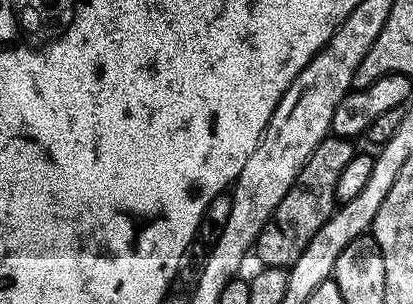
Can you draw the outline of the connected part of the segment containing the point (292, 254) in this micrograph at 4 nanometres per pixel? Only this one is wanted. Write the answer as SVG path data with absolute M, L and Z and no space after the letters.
M325 137L322 143L306 159L302 171L298 171L298 179L282 195L282 203L272 213L272 219L262 227L254 246L254 257L261 262L261 266L270 269L291 269L294 263L306 251L306 243L314 239L314 235L332 218L334 212L334 198L338 175L350 163L354 152L351 140L342 137Z

